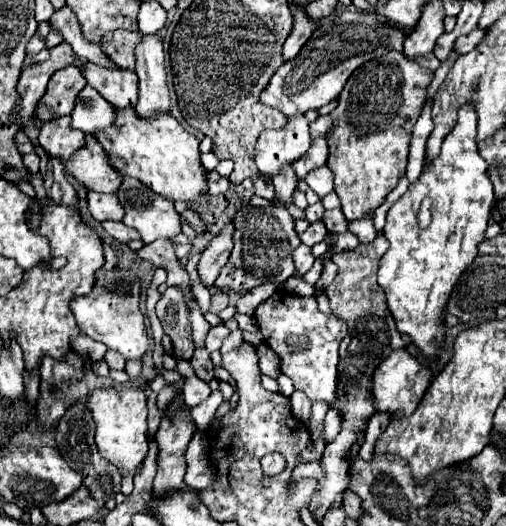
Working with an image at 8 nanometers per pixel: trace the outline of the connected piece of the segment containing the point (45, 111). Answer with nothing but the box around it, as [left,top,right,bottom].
[37,64,87,122]

